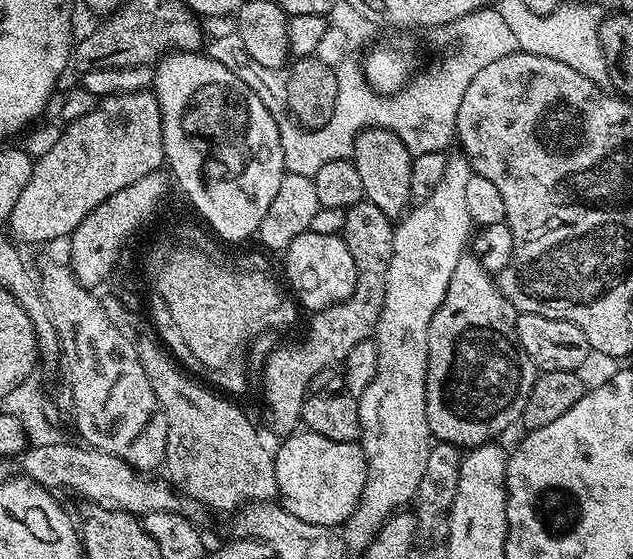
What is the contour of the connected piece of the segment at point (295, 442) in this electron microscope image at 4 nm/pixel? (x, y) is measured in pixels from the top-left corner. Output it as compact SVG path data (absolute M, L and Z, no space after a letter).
M311 432L289 434L280 447L275 447L274 472L279 505L306 524L322 524L333 528L348 521L360 504L368 479L368 461L364 447L354 442L326 440Z

